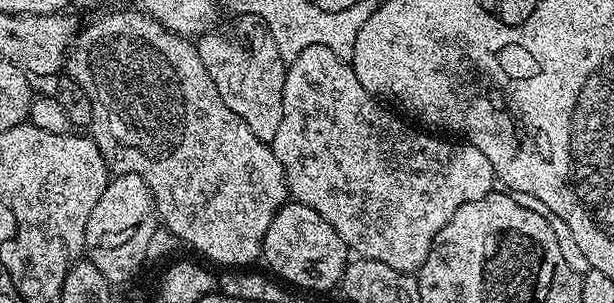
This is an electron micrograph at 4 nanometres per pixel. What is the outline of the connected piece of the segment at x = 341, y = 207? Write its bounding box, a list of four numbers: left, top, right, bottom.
[271,46,495,272]

